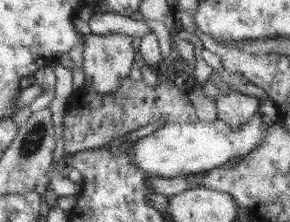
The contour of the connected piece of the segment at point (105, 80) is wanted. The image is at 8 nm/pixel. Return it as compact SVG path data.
M109 33L109 35L84 35L83 69L85 83L83 89L87 92L95 91L100 95L110 95L118 91L123 79L129 78L131 67L135 65L135 49L131 37L123 33Z

